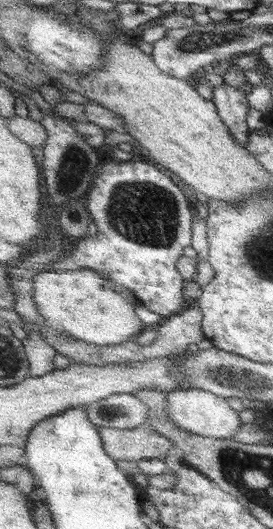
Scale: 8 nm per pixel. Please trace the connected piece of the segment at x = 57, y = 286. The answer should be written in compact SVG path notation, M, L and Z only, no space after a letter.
M95 270L43 271L35 277L34 298L41 314L47 318L49 323L66 329L79 341L87 341L99 346L118 345L134 340L146 328L145 322L137 315L136 306L133 306L125 295L115 290L115 284L111 282L111 279L103 278L103 275Z

